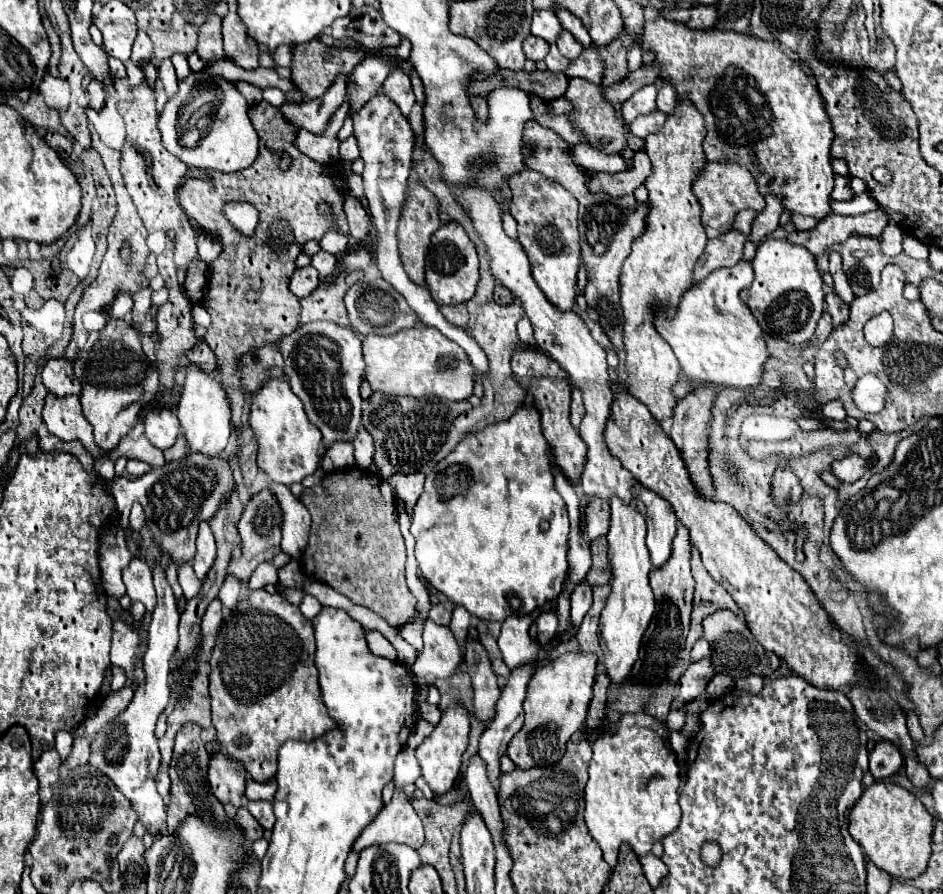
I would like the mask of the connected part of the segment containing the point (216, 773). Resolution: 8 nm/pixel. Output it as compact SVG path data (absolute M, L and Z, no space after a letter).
M224 752L212 754L208 766L208 782L212 794L222 804L232 804L234 808L242 806L240 798L244 794L244 768L238 764L238 760L226 756Z

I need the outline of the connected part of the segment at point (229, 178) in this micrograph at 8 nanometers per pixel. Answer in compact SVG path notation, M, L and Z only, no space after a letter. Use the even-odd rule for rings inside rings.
M262 100L260 104L250 108L248 116L260 136L260 154L254 160L254 164L240 172L232 172L232 174L208 172L210 178L206 178L206 180L186 178L178 190L178 200L180 200L180 206L184 208L184 212L192 220L196 220L196 224L204 232L214 234L214 236L218 236L218 216L226 202L232 202L232 200L248 202L260 212L260 224L252 238L220 238L222 252L210 266L208 288L204 294L204 308L212 316L212 326L206 332L206 344L212 348L212 352L218 358L220 384L226 392L226 398L228 398L228 404L232 410L232 428L236 432L242 428L242 414L244 414L244 404L246 404L246 392L240 382L242 376L238 376L240 372L236 370L242 360L242 354L250 352L252 348L278 342L298 328L298 298L288 290L288 280L296 268L296 258L308 240L320 240L322 234L328 230L328 220L324 220L320 216L318 202L322 202L322 200L328 202L332 206L332 210L336 210L336 212L342 212L342 202L344 202L344 194L340 196L340 192L334 184L334 180L340 180L340 178L336 178L336 174L332 176L330 166L322 166L298 152L298 148L294 146L298 128L292 126L282 116L282 112L278 108L274 108ZM282 154L292 154L292 164L286 170L280 166Z

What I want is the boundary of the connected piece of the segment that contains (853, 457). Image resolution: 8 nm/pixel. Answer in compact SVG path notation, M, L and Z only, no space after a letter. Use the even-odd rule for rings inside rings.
M848 454L842 460L832 464L832 474L842 482L856 482L870 470L870 460L860 458L858 454Z

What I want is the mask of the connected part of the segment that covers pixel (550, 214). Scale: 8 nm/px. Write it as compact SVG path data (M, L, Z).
M526 170L510 180L512 204L510 214L518 222L518 242L528 254L532 276L544 296L560 312L570 312L576 304L576 272L580 266L580 236L578 236L578 202L560 186L546 180L542 174Z

